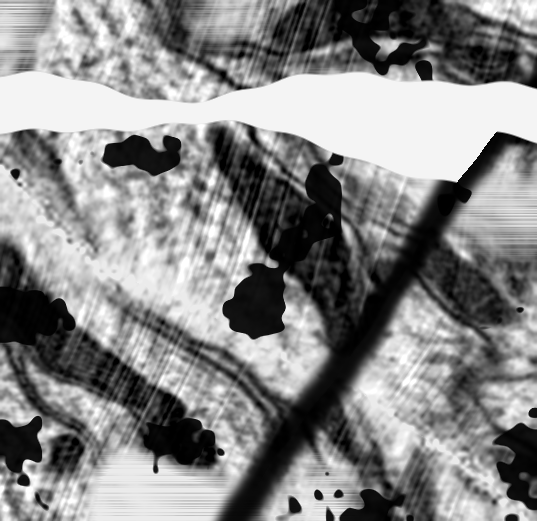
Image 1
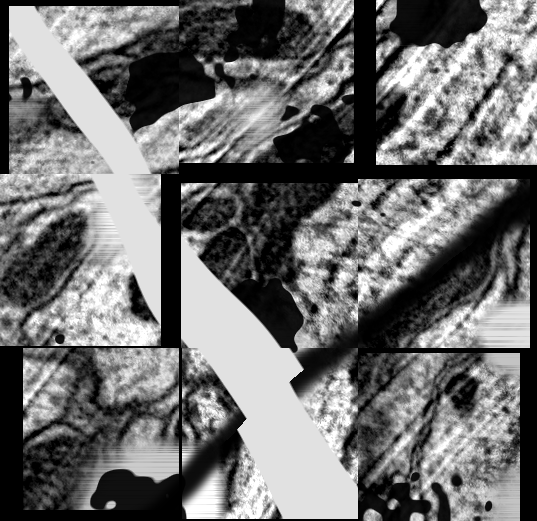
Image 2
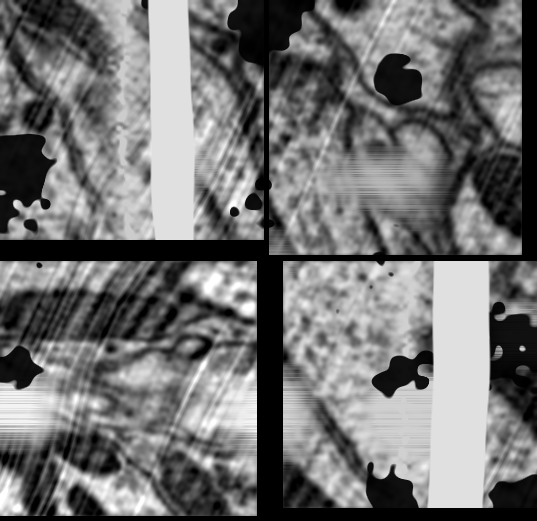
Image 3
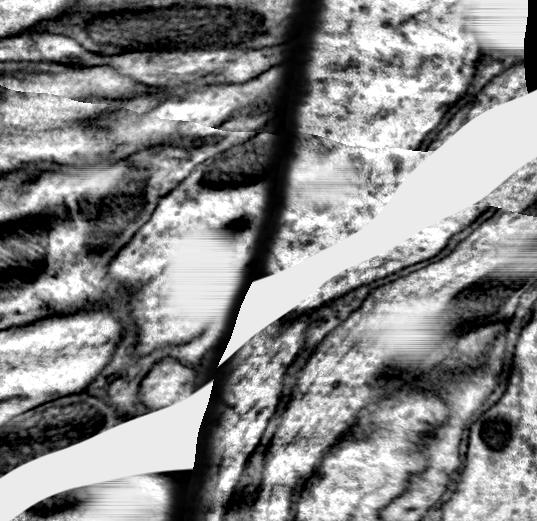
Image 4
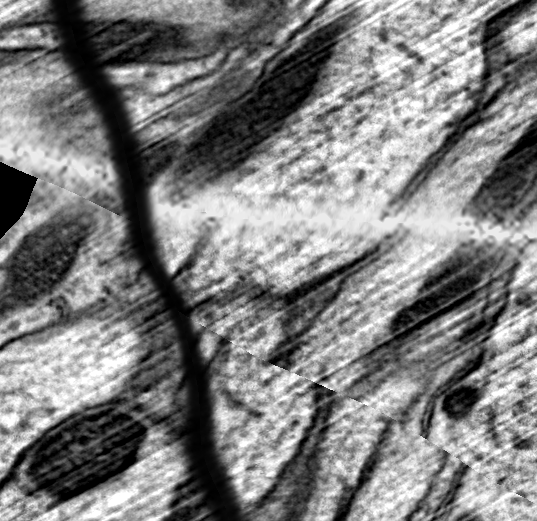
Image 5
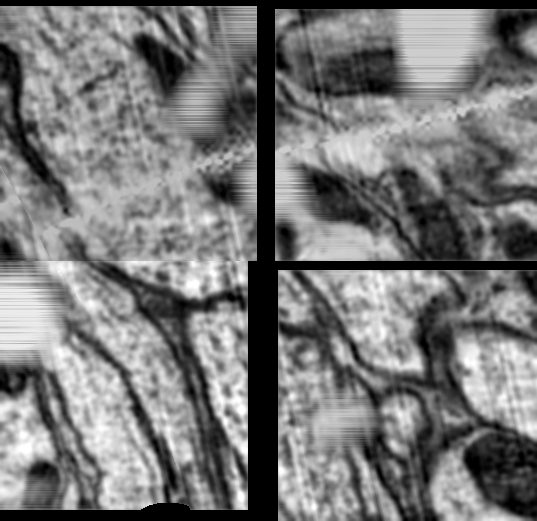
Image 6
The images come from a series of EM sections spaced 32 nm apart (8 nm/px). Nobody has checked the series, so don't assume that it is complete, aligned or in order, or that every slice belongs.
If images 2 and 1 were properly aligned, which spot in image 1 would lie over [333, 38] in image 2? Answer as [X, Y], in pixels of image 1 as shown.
[259, 44]

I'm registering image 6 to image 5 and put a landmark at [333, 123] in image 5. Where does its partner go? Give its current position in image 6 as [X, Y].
[160, 157]

